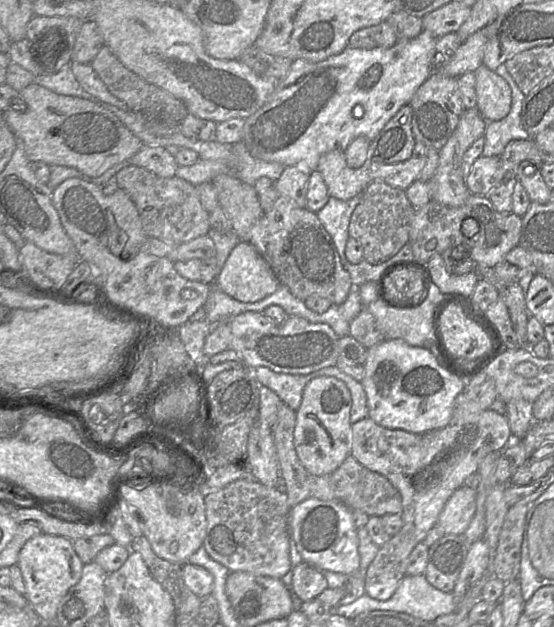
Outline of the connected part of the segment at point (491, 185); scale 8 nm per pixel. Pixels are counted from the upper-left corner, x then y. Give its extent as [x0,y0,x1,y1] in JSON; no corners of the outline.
[465,157,505,196]

